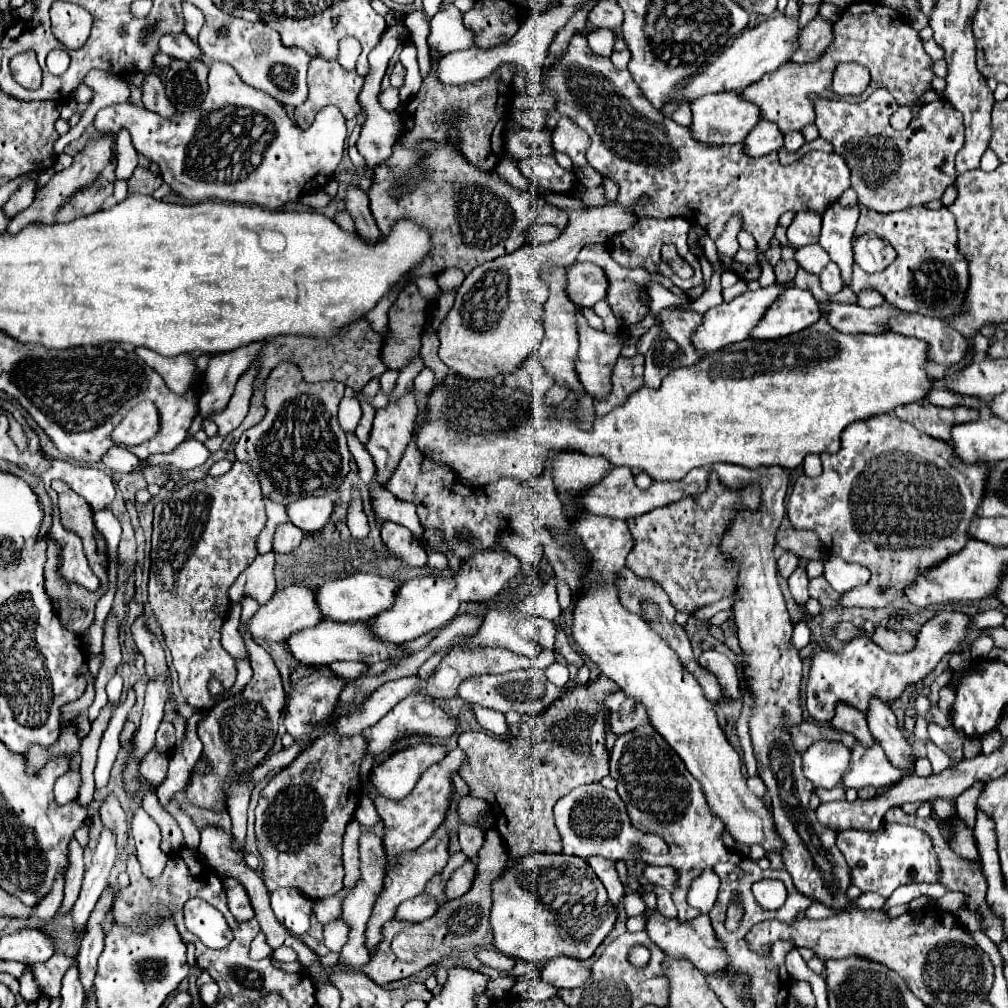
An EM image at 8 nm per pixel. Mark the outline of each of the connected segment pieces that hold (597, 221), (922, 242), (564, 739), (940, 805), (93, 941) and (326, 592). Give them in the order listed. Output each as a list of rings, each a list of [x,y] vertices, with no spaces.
[[[504,159],[500,166],[498,164],[497,172],[509,184],[522,191],[528,192],[528,188],[532,186],[533,196],[566,210],[570,220],[566,230],[556,240],[538,246],[522,246],[520,250],[516,250],[516,254],[484,262],[484,266],[476,266],[476,270],[472,270],[472,274],[464,278],[462,286],[456,292],[452,310],[438,330],[438,340],[440,360],[452,370],[452,374],[460,374],[460,378],[468,380],[492,380],[498,374],[508,376],[512,370],[516,370],[516,366],[520,366],[520,362],[537,352],[544,332],[542,304],[548,298],[546,284],[538,280],[538,270],[542,268],[542,264],[574,264],[578,252],[586,244],[608,242],[616,232],[630,230],[642,220],[636,210],[632,210],[632,206],[620,206],[618,202],[584,210],[582,200],[576,196],[539,193],[539,186],[524,178],[517,164],[510,159]]]
[[[860,206],[860,210],[862,212],[852,236],[852,244],[860,234],[874,232],[894,246],[898,258],[884,272],[876,274],[864,274],[864,270],[860,270],[854,262],[852,282],[848,284],[848,288],[854,294],[860,294],[864,290],[876,290],[884,296],[888,304],[924,316],[948,318],[956,314],[968,288],[968,264],[958,254],[956,222],[948,208],[928,210],[926,206],[912,206],[908,210],[888,214],[880,214],[864,206]]]
[[[600,674],[588,686],[582,686],[580,690],[574,690],[572,694],[560,698],[544,714],[538,714],[522,722],[518,736],[510,740],[488,736],[486,732],[462,732],[460,734],[458,746],[466,754],[464,766],[460,766],[460,776],[468,784],[470,796],[482,798],[484,802],[488,802],[494,822],[496,822],[496,830],[500,832],[508,848],[508,854],[512,858],[518,858],[520,854],[522,856],[532,854],[532,852],[560,852],[560,834],[556,834],[556,826],[552,818],[554,804],[572,788],[580,784],[600,782],[604,776],[608,776],[606,718],[610,710],[606,706],[606,698],[618,690],[620,686],[616,686],[616,682]]]
[[[938,798],[938,800],[932,800],[932,808],[934,808],[934,812],[942,818],[942,820],[946,820],[946,818],[956,818],[956,812],[954,812],[954,806],[952,806],[952,802],[950,800],[944,800],[944,798]]]
[[[108,886],[104,894],[100,896],[90,920],[88,920],[88,934],[82,940],[82,948],[78,954],[78,970],[80,970],[80,982],[84,986],[84,992],[92,990],[94,974],[96,974],[96,962],[100,956],[100,950],[104,950],[104,934],[102,934],[102,924],[106,920],[106,914],[110,910],[110,900],[112,900],[112,888]]]
[[[354,574],[348,578],[318,586],[316,600],[324,618],[330,618],[336,622],[358,622],[358,620],[368,622],[376,618],[376,614],[382,614],[384,610],[388,610],[388,606],[392,606],[398,586],[400,582],[396,582],[394,578],[380,578],[374,574]]]

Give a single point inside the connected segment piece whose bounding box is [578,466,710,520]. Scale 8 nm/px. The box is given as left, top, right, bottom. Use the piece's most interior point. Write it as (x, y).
(617, 496)

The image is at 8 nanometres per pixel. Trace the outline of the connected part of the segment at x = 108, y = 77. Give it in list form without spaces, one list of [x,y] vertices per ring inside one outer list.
[[[92,70],[86,74],[84,78],[84,84],[88,88],[92,88],[94,96],[90,100],[90,104],[86,106],[86,110],[80,114],[80,122],[76,126],[70,128],[68,134],[60,136],[56,142],[54,142],[54,152],[56,154],[62,154],[64,146],[70,144],[72,140],[76,140],[84,128],[88,124],[92,124],[96,112],[104,106],[110,106],[114,102],[130,102],[130,90],[128,90],[128,84],[122,82],[118,76],[114,74],[108,74],[108,72],[100,72],[100,70]]]

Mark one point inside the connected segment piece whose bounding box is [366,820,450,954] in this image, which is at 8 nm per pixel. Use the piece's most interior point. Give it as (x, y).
(408, 880)

